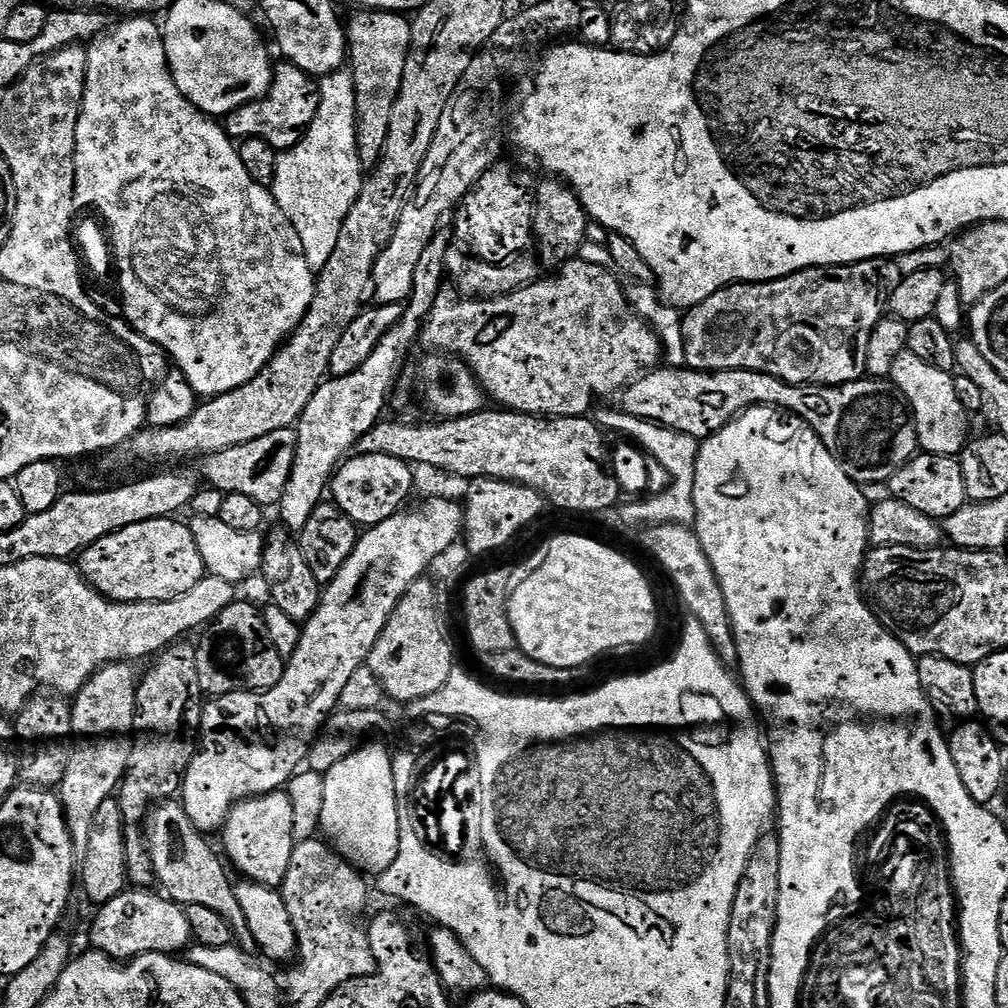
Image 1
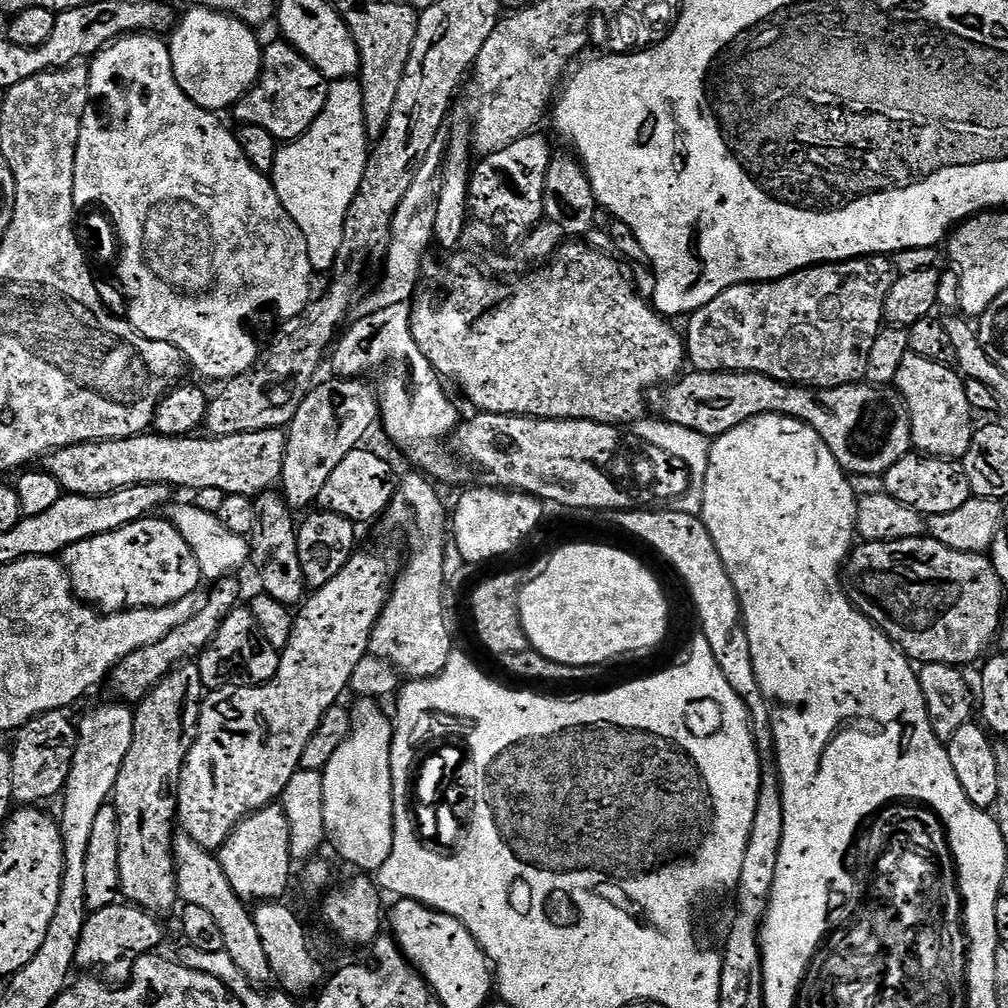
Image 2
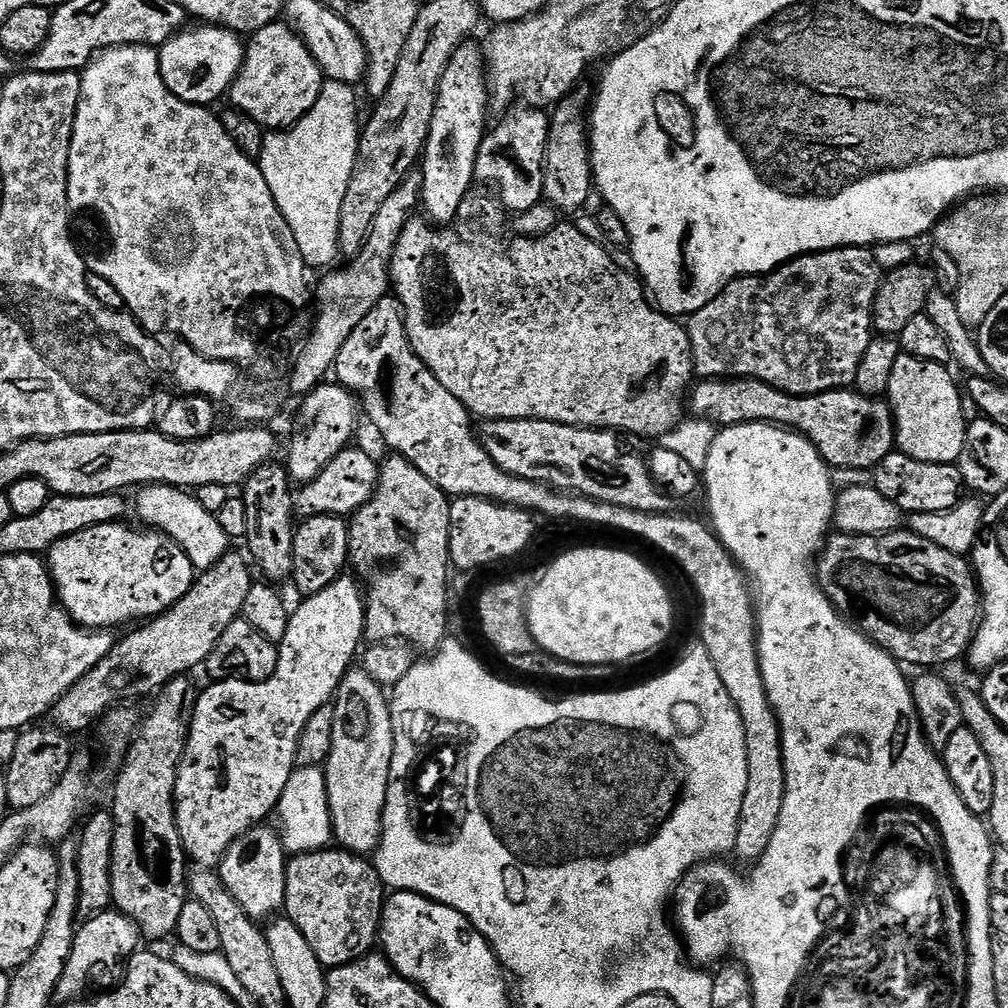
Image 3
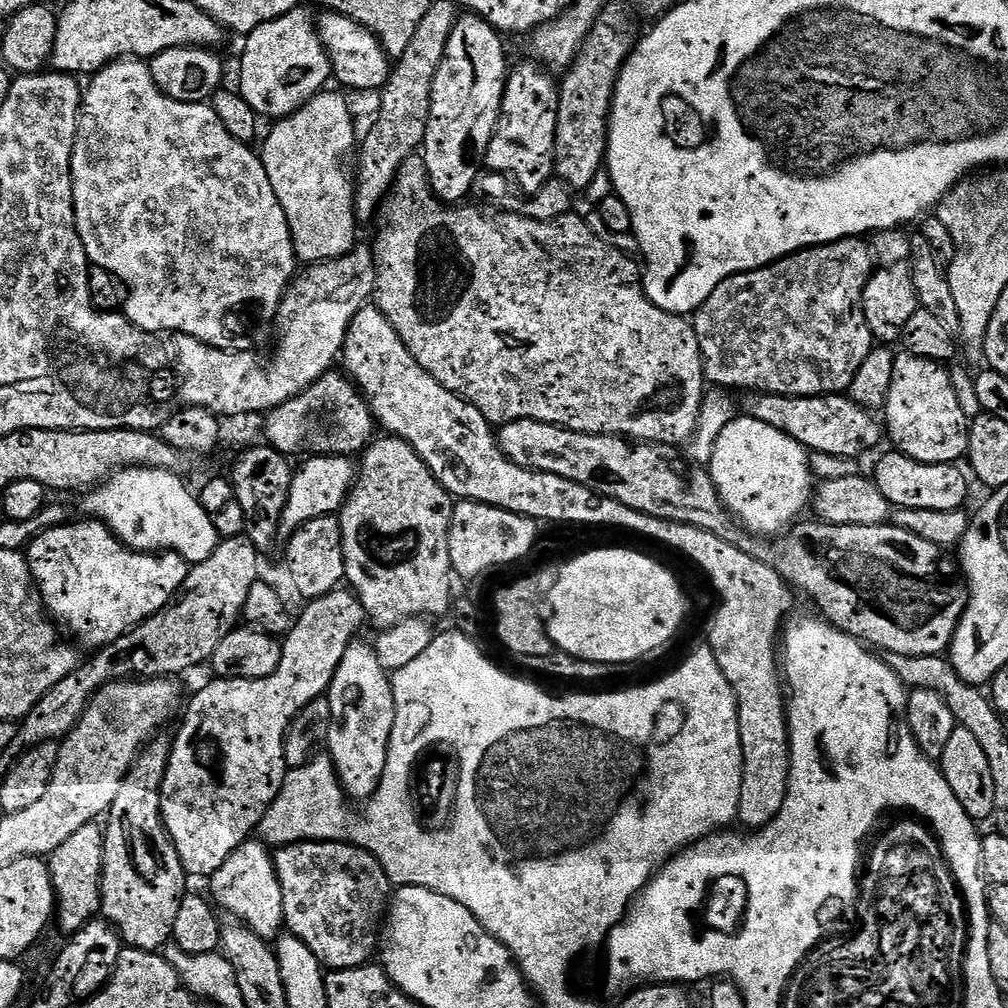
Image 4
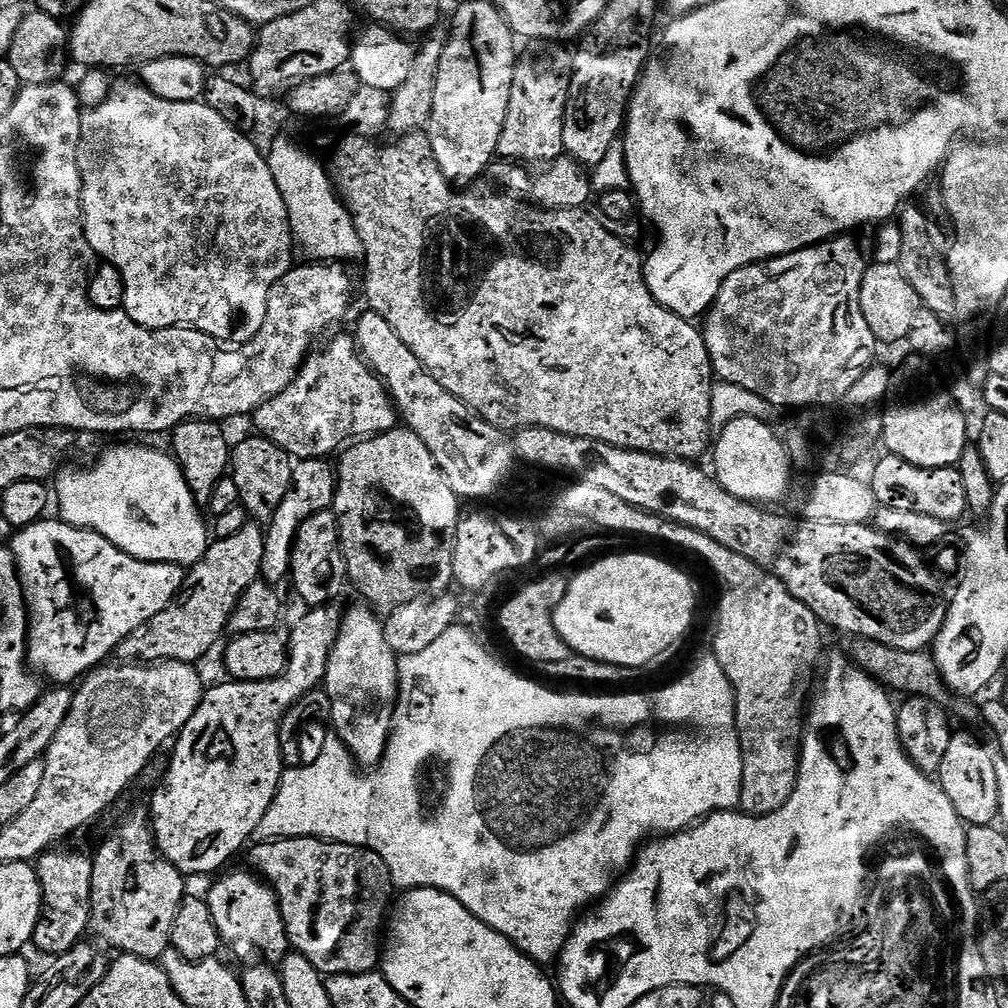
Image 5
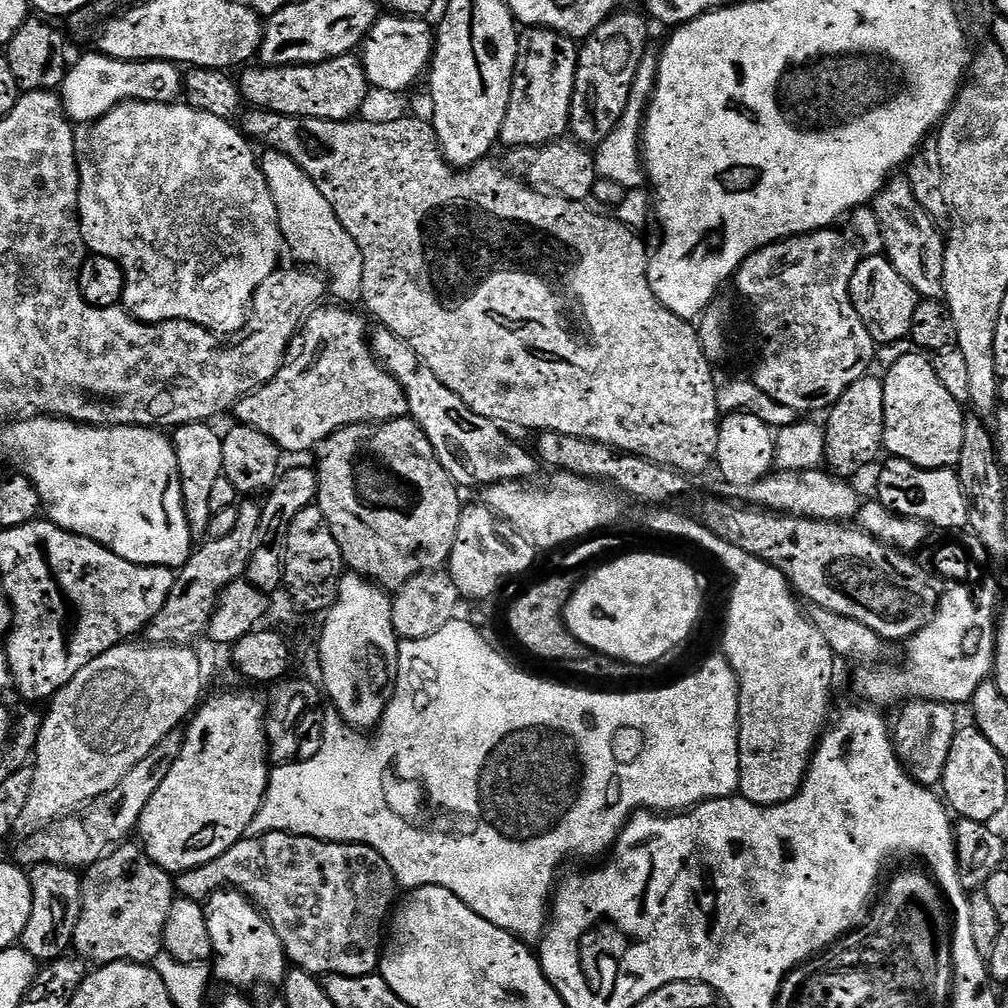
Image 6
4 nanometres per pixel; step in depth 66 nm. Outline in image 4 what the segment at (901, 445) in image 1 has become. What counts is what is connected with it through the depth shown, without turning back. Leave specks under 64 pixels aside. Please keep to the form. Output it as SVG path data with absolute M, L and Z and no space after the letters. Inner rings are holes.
M765 392L763 394L752 394L747 397L748 401L745 402L744 408L742 404L743 415L753 416L758 422L766 422L766 426L774 426L774 430L782 430L782 434L786 434L790 438L794 438L798 443L803 446L803 448L808 449L809 453L816 454L816 452L821 452L822 455L828 456L827 458L840 457L843 460L855 460L857 458L863 457L863 452L868 452L871 448L876 448L880 444L880 436L882 440L882 424L879 419L876 420L871 411L867 408L863 408L861 404L855 404L852 399L844 394L833 394L831 396L779 396L778 394L770 394Z

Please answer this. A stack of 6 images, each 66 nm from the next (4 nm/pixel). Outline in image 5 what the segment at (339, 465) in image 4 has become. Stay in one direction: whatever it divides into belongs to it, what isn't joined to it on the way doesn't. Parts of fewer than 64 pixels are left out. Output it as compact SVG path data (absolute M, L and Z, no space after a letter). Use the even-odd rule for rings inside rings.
M327 459L296 460L292 465L292 481L286 490L285 497L278 502L272 519L267 521L264 528L264 549L260 574L267 584L280 586L290 576L290 558L292 557L292 540L296 531L310 518L319 512L329 511L332 500L336 497L336 473L333 465Z

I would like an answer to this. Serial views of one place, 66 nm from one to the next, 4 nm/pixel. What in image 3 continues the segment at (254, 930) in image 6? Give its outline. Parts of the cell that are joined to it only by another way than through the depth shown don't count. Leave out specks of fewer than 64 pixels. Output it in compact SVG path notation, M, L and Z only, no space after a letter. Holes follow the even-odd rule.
M257 826L242 834L226 850L224 859L218 865L220 881L230 895L238 901L238 906L246 910L251 920L268 922L283 909L286 898L286 870L289 857L275 827Z

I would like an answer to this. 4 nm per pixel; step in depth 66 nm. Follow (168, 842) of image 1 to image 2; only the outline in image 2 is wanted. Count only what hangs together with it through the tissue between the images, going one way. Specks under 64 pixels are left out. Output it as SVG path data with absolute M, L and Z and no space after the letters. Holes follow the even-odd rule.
M183 834L172 841L172 857L176 859L176 885L180 891L179 899L184 904L202 906L218 921L222 930L224 951L234 958L234 966L246 974L246 978L254 985L264 986L267 980L273 979L270 962L266 958L266 950L262 946L262 938L258 938L258 930L254 926L253 909L238 894L234 894L234 886L222 870L219 859L209 849L198 846L194 838Z

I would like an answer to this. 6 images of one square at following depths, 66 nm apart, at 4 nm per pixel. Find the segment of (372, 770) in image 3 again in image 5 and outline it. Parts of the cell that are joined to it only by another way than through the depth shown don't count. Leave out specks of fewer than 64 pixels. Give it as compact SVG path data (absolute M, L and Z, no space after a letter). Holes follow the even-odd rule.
M363 607L343 613L322 688L330 698L330 724L336 727L335 736L348 747L361 769L371 770L379 764L388 745L392 716L396 713L396 693L400 691L400 665L397 653L384 637L381 617L371 607Z

